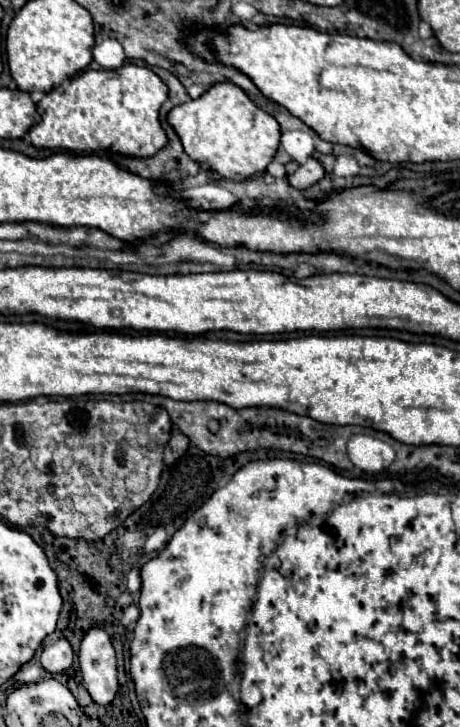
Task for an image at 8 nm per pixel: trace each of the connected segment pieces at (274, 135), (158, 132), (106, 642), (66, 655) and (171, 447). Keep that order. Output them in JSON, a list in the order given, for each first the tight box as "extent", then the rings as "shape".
[{"extent":[167,83,281,181],"shape":[[[233,83],[213,85],[199,99],[173,107],[167,115],[167,123],[193,161],[205,163],[227,181],[245,181],[255,173],[263,173],[275,157],[281,137],[279,123],[253,105],[243,89]]]},{"extent":[29,63,167,157],"shape":[[[127,63],[113,71],[83,71],[73,79],[61,83],[37,103],[37,113],[41,121],[29,129],[29,141],[39,149],[65,149],[79,155],[93,153],[113,153],[125,157],[151,157],[165,143],[167,135],[159,123],[159,109],[167,99],[167,85],[147,67]]]},{"extent":[79,627,119,705],"shape":[[[101,627],[85,633],[79,649],[79,667],[91,699],[99,705],[109,705],[119,689],[117,661],[111,639]]]},{"extent":[41,639,73,673],"shape":[[[59,639],[59,641],[43,647],[41,665],[45,667],[45,671],[63,673],[65,669],[71,667],[71,663],[73,663],[73,651],[71,651],[71,645],[67,643],[67,639]]]},{"extent":[165,429,189,465],"shape":[[[179,429],[171,431],[171,439],[165,447],[165,463],[173,465],[189,447],[189,437],[185,433],[179,433]]]}]

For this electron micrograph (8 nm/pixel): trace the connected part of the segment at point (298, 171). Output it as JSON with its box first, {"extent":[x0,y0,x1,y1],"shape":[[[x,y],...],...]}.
{"extent":[285,157,325,191],"shape":[[[309,157],[303,165],[295,163],[295,161],[289,161],[285,165],[287,169],[287,181],[291,187],[303,191],[303,189],[309,189],[311,185],[315,185],[317,181],[321,181],[325,177],[325,171],[321,167],[321,163],[313,157]]]}

